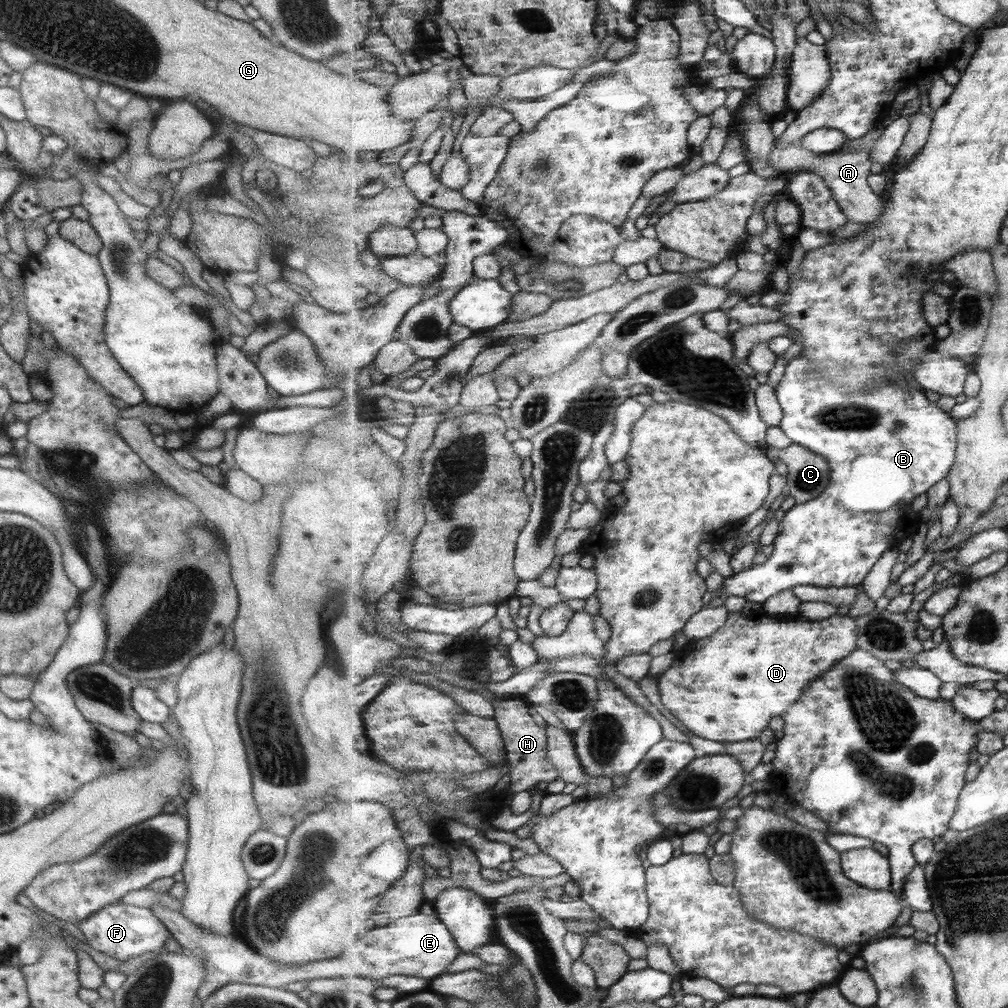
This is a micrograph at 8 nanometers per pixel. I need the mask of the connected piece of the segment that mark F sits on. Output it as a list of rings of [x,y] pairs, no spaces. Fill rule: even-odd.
[[[108,904],[77,923],[80,932],[86,938],[86,944],[98,952],[104,952],[116,960],[128,960],[140,956],[144,952],[158,954],[163,945],[171,937],[162,921],[154,916],[150,908],[132,906],[130,904]]]

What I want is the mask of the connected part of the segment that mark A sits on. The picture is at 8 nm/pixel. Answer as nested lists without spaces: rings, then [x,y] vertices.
[[[882,124],[870,132],[864,138],[864,144],[859,150],[843,150],[838,153],[816,153],[804,149],[804,140],[792,145],[784,145],[781,138],[777,138],[774,151],[770,155],[774,170],[778,174],[796,173],[796,172],[816,172],[824,178],[835,194],[835,199],[839,200],[840,207],[846,212],[848,221],[853,223],[874,224],[882,220],[882,212],[886,208],[886,201],[882,200],[882,195],[878,196],[870,186],[869,179],[872,177],[872,150],[876,148],[878,140],[882,133],[888,128],[887,124]]]

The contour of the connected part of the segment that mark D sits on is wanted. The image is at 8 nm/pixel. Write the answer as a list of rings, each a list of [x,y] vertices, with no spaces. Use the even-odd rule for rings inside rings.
[[[744,610],[733,612],[730,615],[728,623],[720,628],[719,632],[716,632],[714,636],[708,636],[704,640],[694,641],[688,643],[688,648],[684,652],[684,656],[677,655],[673,665],[668,671],[666,671],[660,678],[659,693],[662,697],[662,702],[668,708],[674,716],[682,721],[682,723],[694,734],[706,738],[708,740],[716,740],[716,742],[742,742],[752,739],[758,739],[760,734],[770,728],[770,723],[774,717],[784,716],[784,713],[796,705],[796,702],[804,696],[804,690],[814,682],[817,678],[820,678],[824,673],[830,672],[836,664],[840,664],[840,660],[848,658],[854,650],[858,650],[860,639],[859,625],[857,620],[852,616],[842,616],[835,614],[830,620],[820,621],[808,621],[801,617],[797,617],[794,620],[777,620],[774,617],[769,617],[767,614],[752,613],[748,614]]]

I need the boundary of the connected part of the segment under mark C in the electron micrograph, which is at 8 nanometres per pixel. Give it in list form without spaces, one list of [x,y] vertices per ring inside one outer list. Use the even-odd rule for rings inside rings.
[[[798,444],[784,450],[770,446],[762,448],[775,461],[780,458],[787,464],[790,494],[796,498],[796,502],[806,504],[819,497],[831,485],[831,462],[823,454]]]

